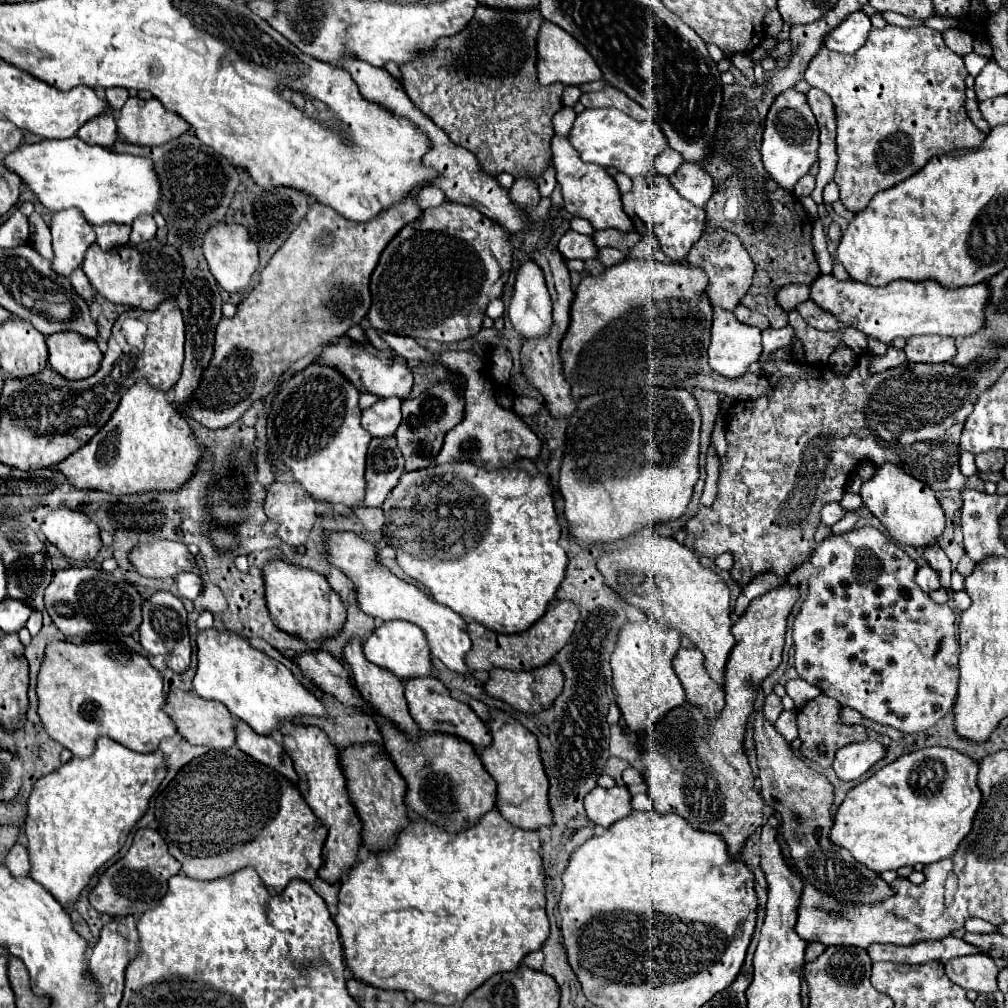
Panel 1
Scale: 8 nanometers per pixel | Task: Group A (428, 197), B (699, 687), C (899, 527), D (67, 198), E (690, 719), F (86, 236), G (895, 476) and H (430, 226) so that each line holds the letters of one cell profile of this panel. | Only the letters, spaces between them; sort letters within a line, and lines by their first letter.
A
B
C G
D
E
F
H

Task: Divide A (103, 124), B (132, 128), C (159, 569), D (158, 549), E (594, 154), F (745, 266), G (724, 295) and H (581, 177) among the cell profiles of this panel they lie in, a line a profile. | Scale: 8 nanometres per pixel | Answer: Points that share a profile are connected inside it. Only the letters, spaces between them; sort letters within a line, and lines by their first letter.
A
B
C D
E
F G
H

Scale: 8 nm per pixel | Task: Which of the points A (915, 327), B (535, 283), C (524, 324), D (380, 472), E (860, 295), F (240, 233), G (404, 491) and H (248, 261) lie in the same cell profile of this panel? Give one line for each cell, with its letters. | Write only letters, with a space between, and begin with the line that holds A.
A E
B C
D
F H
G

